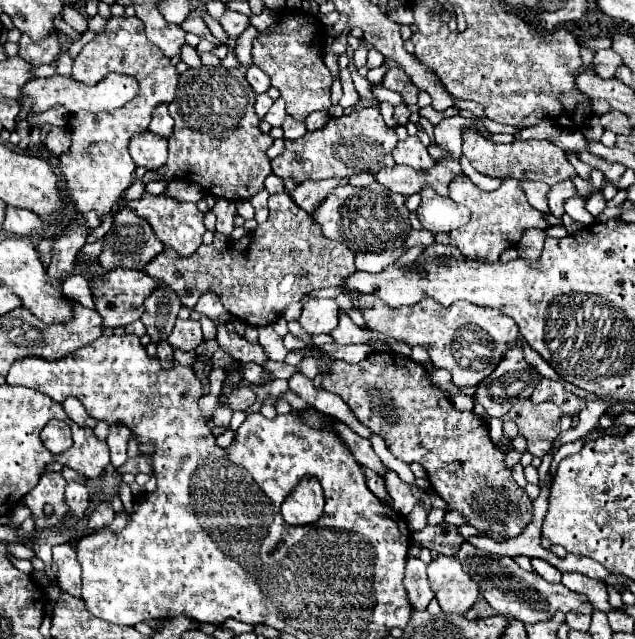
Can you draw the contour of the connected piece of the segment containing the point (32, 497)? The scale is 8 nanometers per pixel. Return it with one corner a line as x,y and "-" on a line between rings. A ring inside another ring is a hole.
44,472
36,488
32,488
24,496
24,504
32,510
32,518
36,520
36,528
52,528
58,526
68,512
68,506
64,504
64,488
66,480
60,472
-
44,506
54,506
54,516
44,514

